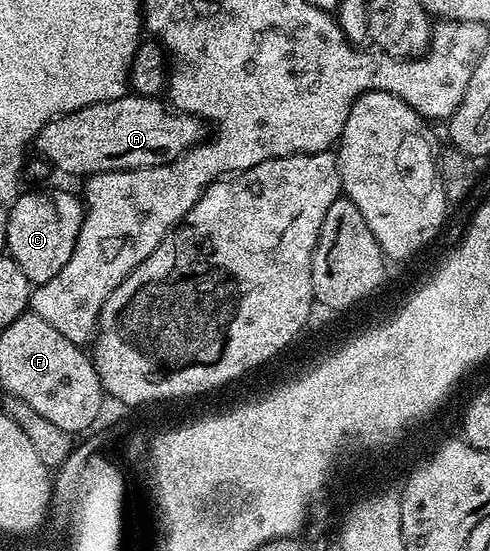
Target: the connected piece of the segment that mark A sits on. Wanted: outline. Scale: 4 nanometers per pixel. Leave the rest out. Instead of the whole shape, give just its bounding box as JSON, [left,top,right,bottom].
[37,93,203,177]

